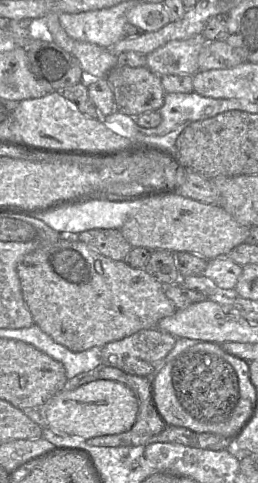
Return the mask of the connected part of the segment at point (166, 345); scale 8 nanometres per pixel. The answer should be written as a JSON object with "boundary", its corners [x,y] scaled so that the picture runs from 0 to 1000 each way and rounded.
{"boundary":[[[612,681],[543,683],[391,720],[395,754],[473,766],[484,739],[570,747],[605,764],[674,720],[682,700]]]}

